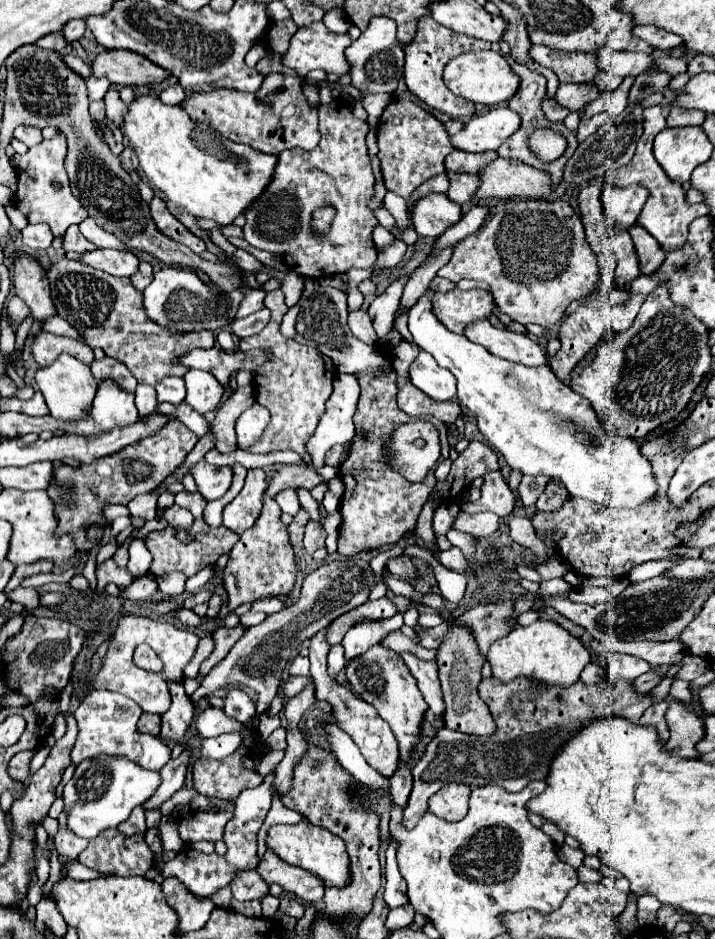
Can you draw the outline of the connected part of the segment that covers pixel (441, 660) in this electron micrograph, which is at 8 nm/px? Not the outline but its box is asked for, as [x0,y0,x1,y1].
[438,627,496,735]

